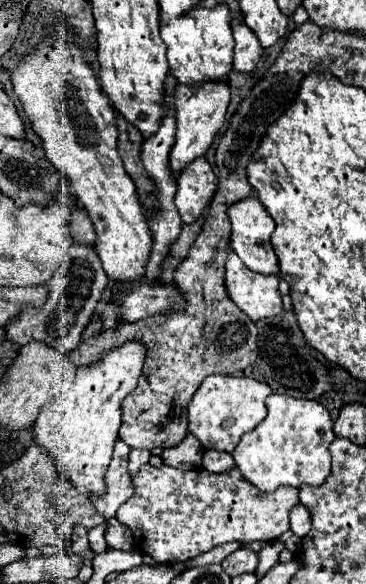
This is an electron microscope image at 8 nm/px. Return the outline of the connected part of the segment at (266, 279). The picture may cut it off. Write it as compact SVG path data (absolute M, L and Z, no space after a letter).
M227 245L225 287L233 303L249 315L251 321L275 317L281 313L281 297L277 291L279 275L263 275L247 269L231 245Z

